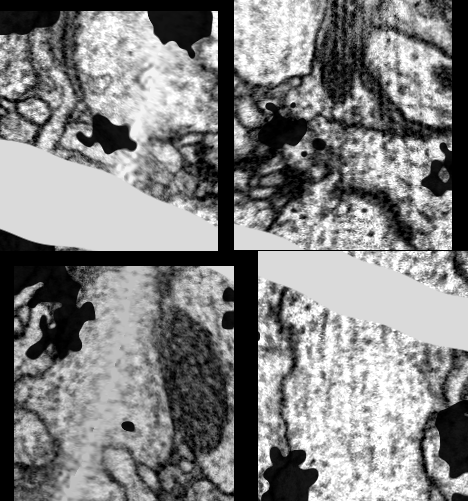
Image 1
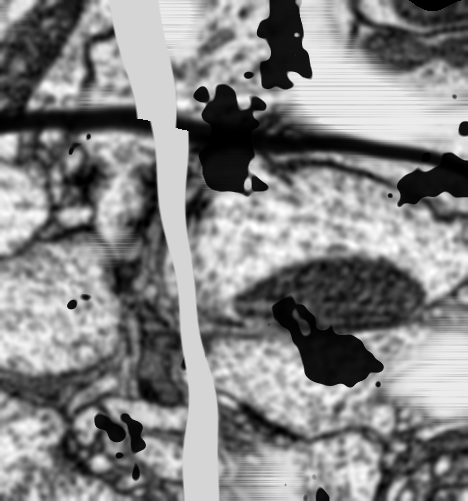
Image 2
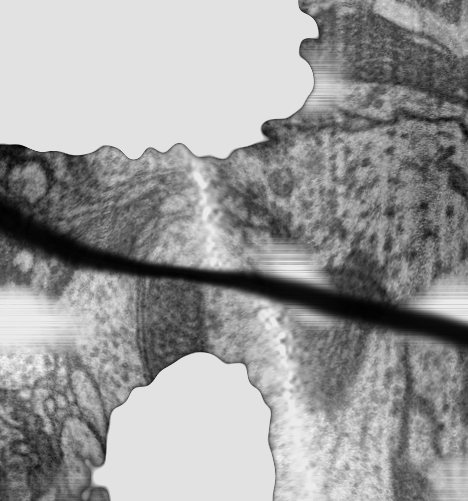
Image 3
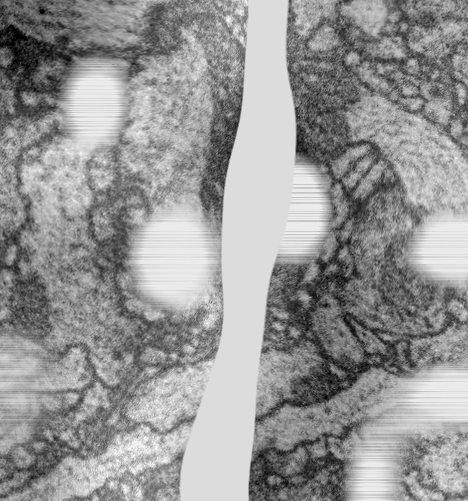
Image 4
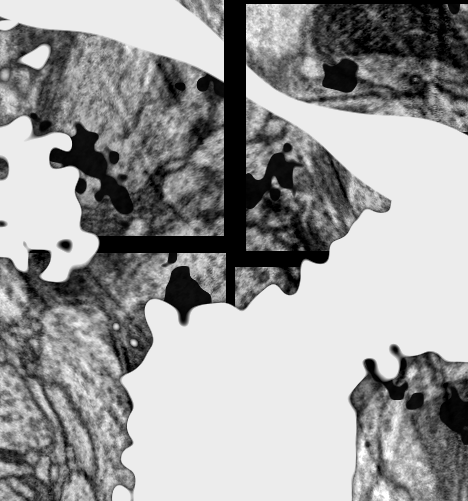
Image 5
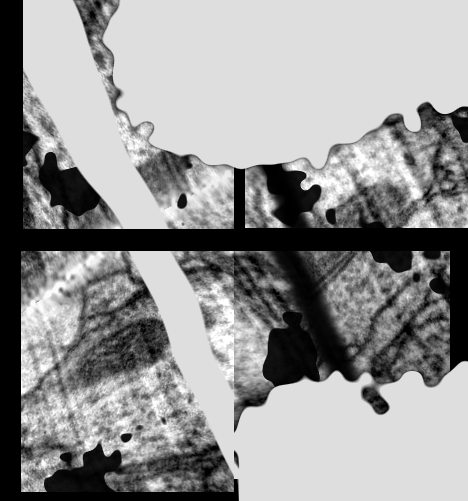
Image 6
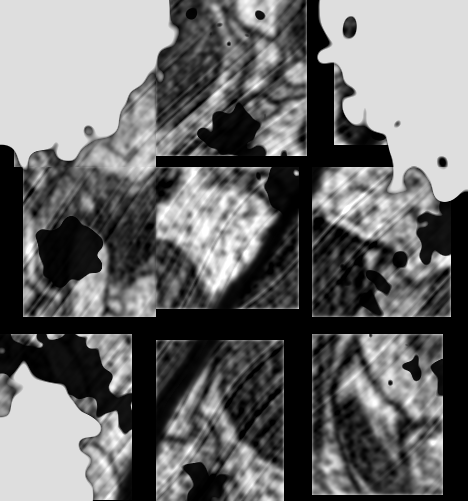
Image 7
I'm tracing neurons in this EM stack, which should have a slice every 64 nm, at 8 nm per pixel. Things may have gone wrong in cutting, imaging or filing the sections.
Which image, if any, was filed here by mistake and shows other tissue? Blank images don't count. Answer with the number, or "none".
4

